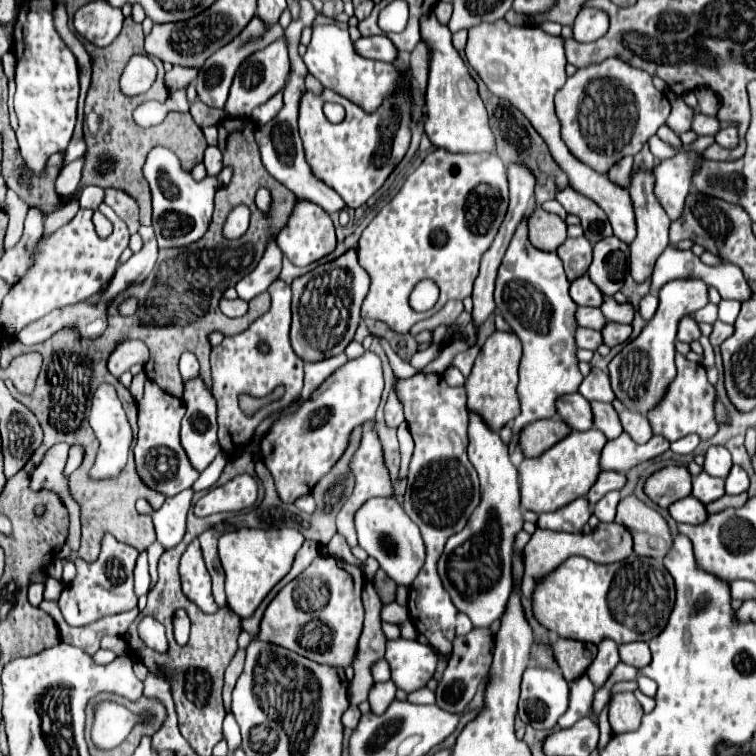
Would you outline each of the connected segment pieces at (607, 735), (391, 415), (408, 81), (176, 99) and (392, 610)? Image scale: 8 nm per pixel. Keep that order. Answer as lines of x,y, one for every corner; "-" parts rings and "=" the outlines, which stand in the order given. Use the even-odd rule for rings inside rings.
609,704
605,706
602,712
598,716
598,727
600,732
599,742
598,742
598,749
602,751
607,743
611,740
613,736
610,724
608,722
608,710
=
393,389
393,393
389,395
389,401
385,403
385,423
387,427
397,427
401,421
405,421
405,417
401,413
401,403
397,401
395,389
=
401,55
393,61
393,65
401,71
399,87
397,91
387,95
373,113
363,111
359,105
333,93
331,89
323,89
321,93
305,91
305,95
301,97
299,133
303,139
307,161
313,173
321,181
325,181
331,189
335,189
337,195
343,199
343,203
351,209
365,205
365,201
385,183
389,173
395,169
395,165
403,159
403,155
409,149
411,125
413,125
413,117
411,117
413,77
411,77
411,67
407,59
403,59
-
327,101
335,101
345,107
347,115
341,123
333,125
325,117
323,105
=
185,89
170,92
165,105
169,111
189,111
189,103
185,99
=
389,603
389,605
383,605
381,609
381,621
387,621
387,623
399,623
403,619
409,619
409,609
405,605
399,605
399,603

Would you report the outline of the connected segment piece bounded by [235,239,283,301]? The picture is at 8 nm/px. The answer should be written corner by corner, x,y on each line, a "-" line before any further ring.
269,239
267,241
267,249
265,249
265,255
261,257
259,265
247,275
243,277
235,289
239,289
239,297
245,299
245,301
251,301
253,297
257,297
259,293
267,291
267,287
271,285
273,279
279,277
279,271
281,271
281,249
277,247
275,239

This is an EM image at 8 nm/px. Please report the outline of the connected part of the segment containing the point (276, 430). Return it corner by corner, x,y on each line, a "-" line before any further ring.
367,351
359,359
351,359
329,375
295,413
279,417
261,439
261,455
265,467
275,479
277,493
283,503
295,503
299,497
325,477
339,461
349,445
349,435
355,427
371,421
381,401
383,371
381,359

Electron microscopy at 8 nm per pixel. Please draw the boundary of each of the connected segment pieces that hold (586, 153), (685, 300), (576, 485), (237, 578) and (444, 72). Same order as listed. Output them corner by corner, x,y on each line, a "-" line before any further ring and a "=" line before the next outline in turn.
617,57
577,69
557,91
555,109
569,151
597,173
607,173
623,157
639,153
671,111
667,97
655,89
651,75
=
669,281
659,291
659,309
655,317
643,327
641,335
629,341
609,363
609,377
615,397
629,409
641,415
647,415
655,409
667,393
675,377
675,335
677,335
677,321
683,317
699,311
709,303
707,299
707,285
703,281
=
597,429
589,431
571,431
563,441
555,443
537,459
523,459
517,467
521,477
521,507
535,511
535,513
549,513
577,497
585,497
593,481
597,479
599,469
599,455
605,445
605,435
=
242,527
223,533
219,537
217,553
221,559
221,567
225,571
227,607
243,619
251,617
251,613
259,607
265,595
273,589
273,585
277,585
289,573
293,557
303,545
303,541
303,535
291,527
260,530
259,533
257,528
=
433,13
421,19
421,39
431,47
431,61
429,61
429,85
427,85
427,121
425,121
425,135
435,147
445,147
453,153
479,153
479,151
493,151
493,133
489,133
487,125
487,109
477,93
477,83
471,79
463,57
451,45
451,31
433,17

